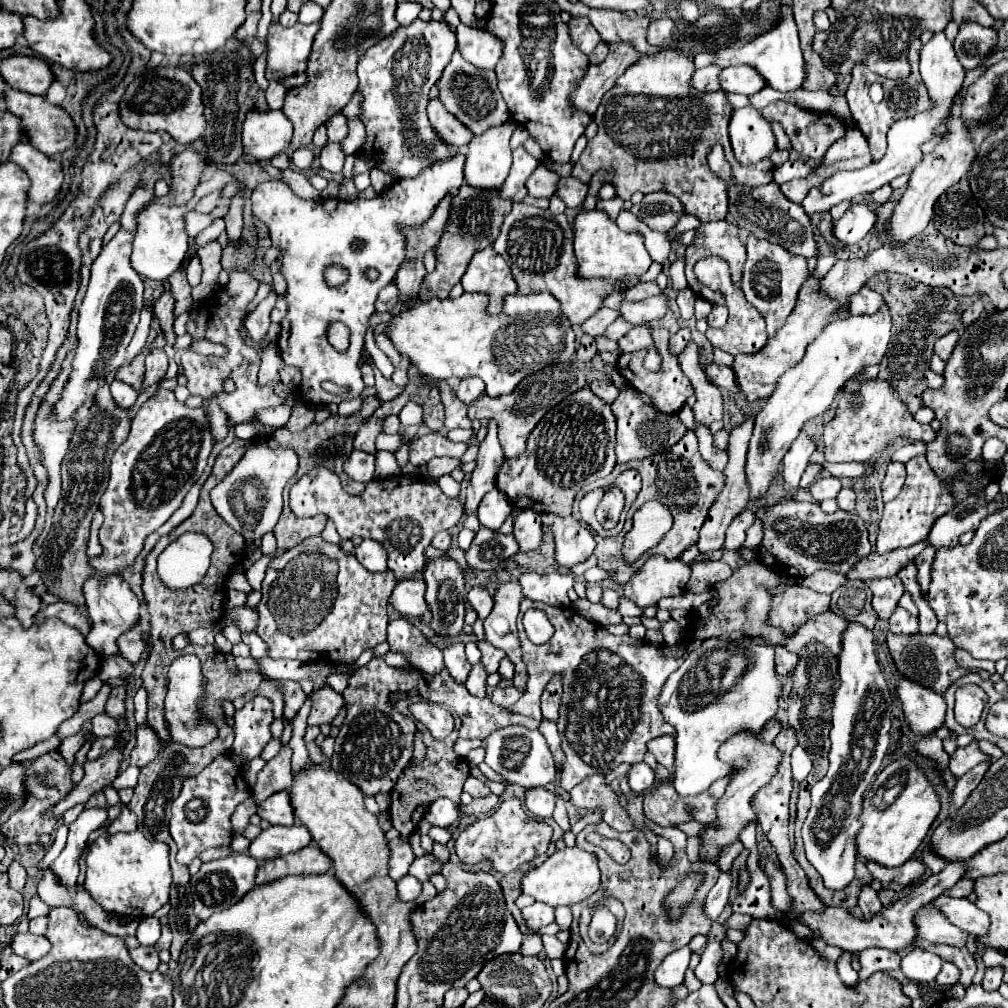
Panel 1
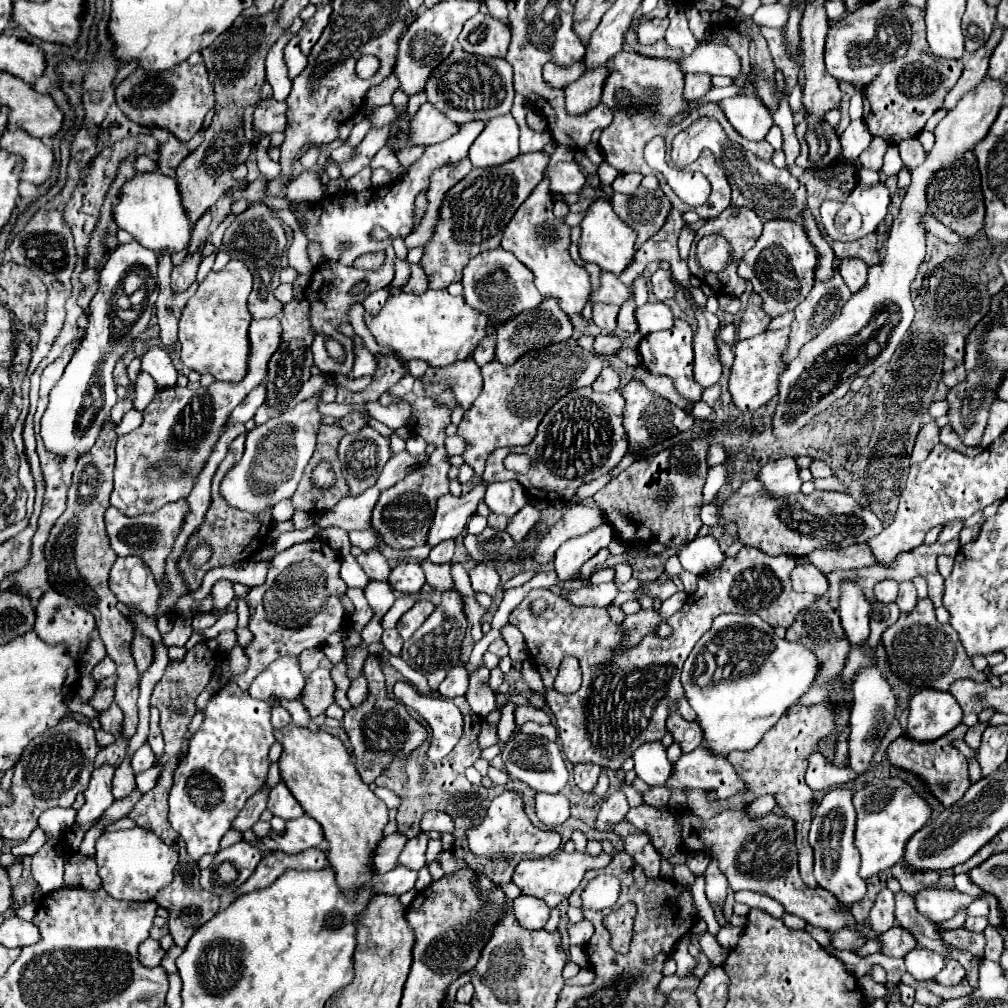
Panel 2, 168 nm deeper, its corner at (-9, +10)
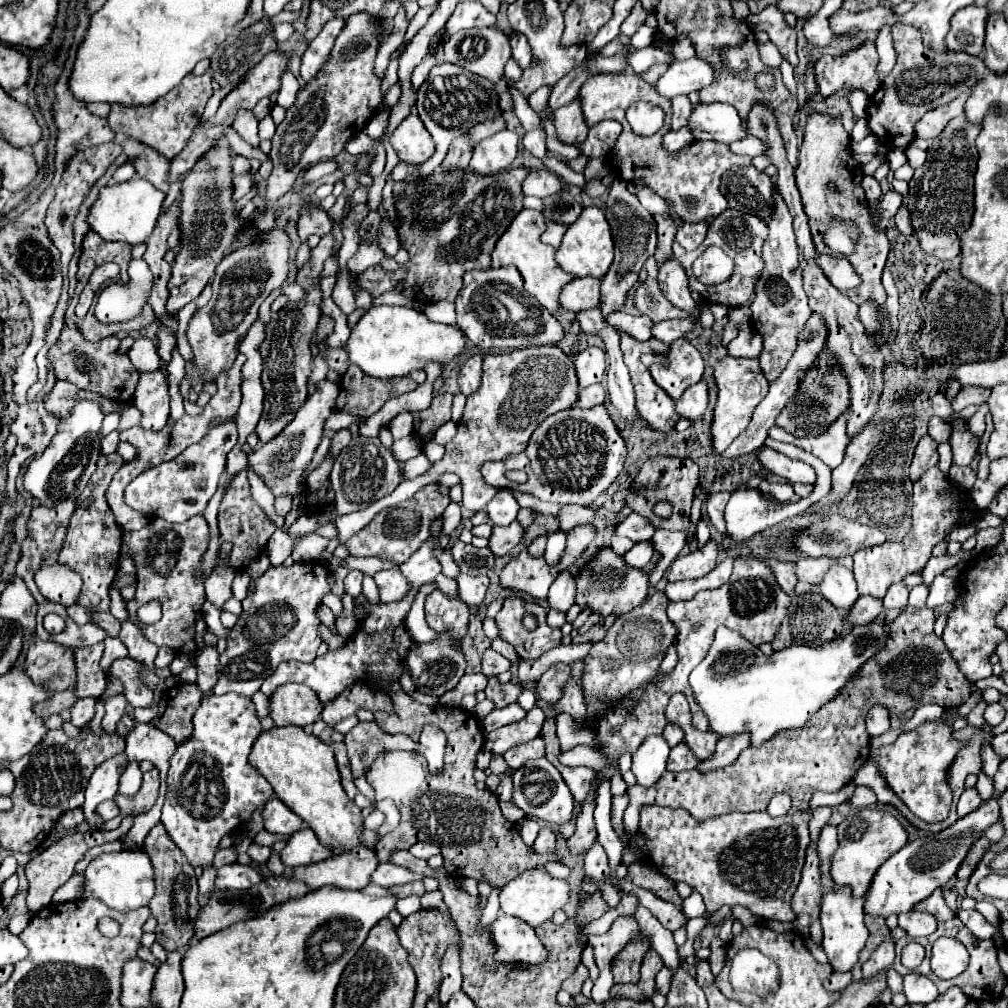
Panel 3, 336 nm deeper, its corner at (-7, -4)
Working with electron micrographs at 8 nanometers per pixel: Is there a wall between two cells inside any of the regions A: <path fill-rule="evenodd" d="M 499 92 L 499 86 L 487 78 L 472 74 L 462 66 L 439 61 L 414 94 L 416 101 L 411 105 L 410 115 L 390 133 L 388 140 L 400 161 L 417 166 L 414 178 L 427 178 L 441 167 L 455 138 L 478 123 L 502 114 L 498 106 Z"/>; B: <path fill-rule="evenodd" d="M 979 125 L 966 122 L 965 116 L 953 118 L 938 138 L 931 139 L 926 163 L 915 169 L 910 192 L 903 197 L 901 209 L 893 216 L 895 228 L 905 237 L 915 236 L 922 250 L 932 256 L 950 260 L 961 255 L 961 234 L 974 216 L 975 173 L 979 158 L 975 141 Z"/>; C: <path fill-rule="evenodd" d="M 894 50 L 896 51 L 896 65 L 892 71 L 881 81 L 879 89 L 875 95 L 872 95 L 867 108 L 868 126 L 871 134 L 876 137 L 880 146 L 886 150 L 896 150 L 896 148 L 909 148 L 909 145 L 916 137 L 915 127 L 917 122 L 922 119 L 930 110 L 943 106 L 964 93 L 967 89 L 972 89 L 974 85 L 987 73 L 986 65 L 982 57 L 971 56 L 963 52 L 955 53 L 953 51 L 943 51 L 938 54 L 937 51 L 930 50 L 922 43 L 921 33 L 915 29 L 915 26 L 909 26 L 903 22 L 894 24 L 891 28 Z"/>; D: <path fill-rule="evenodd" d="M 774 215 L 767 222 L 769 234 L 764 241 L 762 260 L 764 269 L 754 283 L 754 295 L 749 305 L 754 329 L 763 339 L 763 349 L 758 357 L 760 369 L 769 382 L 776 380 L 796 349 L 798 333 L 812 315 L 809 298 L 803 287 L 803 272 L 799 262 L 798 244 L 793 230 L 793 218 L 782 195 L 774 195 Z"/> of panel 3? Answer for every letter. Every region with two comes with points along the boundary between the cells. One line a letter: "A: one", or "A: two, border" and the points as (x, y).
A: two, border (414, 104), (422, 125), (434, 143), (432, 155), (417, 167)
B: two, border (904, 202), (909, 212), (910, 224), (915, 235)
C: one
D: one

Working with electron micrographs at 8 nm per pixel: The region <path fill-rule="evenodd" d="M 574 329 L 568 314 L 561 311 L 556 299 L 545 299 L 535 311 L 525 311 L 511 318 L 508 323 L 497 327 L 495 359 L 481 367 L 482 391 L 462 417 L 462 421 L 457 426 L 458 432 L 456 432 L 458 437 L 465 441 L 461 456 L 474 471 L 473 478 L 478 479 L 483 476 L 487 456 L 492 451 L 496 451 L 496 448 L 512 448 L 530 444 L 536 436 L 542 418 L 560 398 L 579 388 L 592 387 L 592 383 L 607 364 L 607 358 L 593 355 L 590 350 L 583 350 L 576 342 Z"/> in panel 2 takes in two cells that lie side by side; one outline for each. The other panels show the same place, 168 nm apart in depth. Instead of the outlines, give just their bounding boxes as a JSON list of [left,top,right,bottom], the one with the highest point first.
[[495,299,576,365],[456,336,607,479]]

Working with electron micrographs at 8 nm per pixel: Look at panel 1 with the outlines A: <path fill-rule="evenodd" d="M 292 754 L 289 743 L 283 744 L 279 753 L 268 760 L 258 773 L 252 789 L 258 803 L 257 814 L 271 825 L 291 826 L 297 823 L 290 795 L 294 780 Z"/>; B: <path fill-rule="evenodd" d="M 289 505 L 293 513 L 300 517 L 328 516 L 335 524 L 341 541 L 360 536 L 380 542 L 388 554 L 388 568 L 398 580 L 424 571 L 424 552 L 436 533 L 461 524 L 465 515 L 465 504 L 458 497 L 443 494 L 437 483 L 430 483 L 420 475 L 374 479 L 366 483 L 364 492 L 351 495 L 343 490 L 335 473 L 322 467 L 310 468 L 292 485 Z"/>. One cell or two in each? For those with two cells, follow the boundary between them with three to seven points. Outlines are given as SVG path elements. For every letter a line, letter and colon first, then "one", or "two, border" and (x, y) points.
A: two, border (289, 791), (286, 789), (274, 791), (258, 803)
B: one

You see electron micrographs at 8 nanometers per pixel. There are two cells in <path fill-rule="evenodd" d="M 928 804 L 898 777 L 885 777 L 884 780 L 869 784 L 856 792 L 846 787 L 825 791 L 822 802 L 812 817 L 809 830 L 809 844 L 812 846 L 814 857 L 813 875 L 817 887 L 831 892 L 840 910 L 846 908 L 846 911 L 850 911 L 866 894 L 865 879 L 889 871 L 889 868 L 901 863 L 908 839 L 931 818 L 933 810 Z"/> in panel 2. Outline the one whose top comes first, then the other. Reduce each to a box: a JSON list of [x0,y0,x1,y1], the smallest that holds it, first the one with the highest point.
[[852,777,932,879],[809,787,867,911]]

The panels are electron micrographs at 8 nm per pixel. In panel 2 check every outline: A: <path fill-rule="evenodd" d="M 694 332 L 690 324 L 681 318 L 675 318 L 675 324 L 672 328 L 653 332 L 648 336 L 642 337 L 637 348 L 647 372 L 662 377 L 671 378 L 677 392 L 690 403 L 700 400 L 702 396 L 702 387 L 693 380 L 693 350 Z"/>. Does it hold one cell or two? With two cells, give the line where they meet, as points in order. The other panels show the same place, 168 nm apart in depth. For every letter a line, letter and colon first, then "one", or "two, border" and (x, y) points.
A: one

